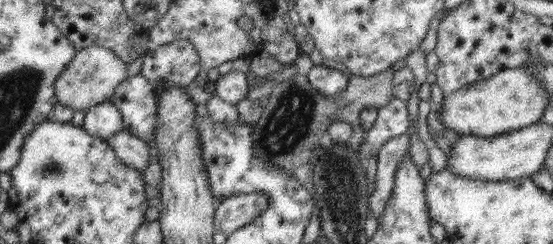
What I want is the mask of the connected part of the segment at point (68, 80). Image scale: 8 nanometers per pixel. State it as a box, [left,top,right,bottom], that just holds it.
[54,46,128,110]

